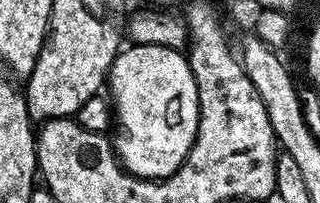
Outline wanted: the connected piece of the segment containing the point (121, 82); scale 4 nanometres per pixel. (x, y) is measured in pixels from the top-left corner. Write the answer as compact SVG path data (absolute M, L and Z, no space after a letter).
M161 45L124 46L111 66L109 98L113 104L113 123L115 126L113 131L113 146L115 154L119 156L119 161L123 165L123 170L126 171L128 175L136 175L138 179L154 179L156 181L168 179L185 161L189 149L195 143L195 134L199 128L199 81L196 72L189 62L188 56L184 54L184 52L165 49Z

